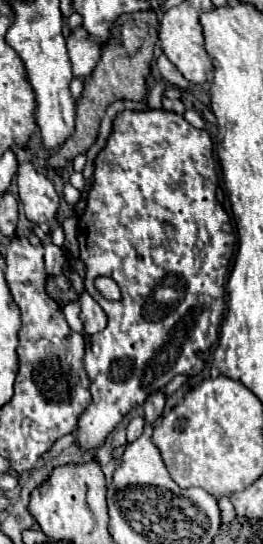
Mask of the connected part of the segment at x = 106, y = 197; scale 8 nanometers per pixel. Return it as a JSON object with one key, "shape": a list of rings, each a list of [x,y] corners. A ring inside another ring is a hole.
{"shape":[[[147,109],[147,111],[123,111],[121,115],[117,115],[115,123],[113,123],[113,133],[107,141],[107,147],[97,155],[95,159],[95,181],[93,187],[89,191],[87,197],[87,207],[79,217],[79,231],[77,231],[77,239],[79,239],[79,249],[81,249],[81,259],[87,267],[85,273],[85,289],[87,293],[101,305],[101,309],[107,313],[107,329],[103,329],[97,335],[91,335],[91,347],[87,347],[85,351],[85,371],[89,375],[91,381],[91,405],[85,409],[85,413],[79,417],[77,427],[73,431],[75,437],[75,445],[81,451],[93,451],[97,447],[101,447],[107,439],[107,435],[117,427],[117,423],[121,423],[121,419],[137,405],[145,403],[145,397],[163,389],[175,375],[187,375],[193,377],[197,373],[201,373],[203,369],[203,361],[197,357],[199,351],[207,351],[211,349],[217,339],[219,339],[219,325],[223,321],[223,313],[225,313],[225,279],[229,273],[229,263],[233,257],[233,247],[235,247],[235,233],[231,227],[231,219],[229,215],[223,211],[223,207],[217,203],[215,197],[217,191],[217,173],[215,173],[215,161],[213,161],[213,141],[209,137],[207,131],[203,129],[195,129],[193,125],[189,125],[183,115],[165,111],[165,109]],[[99,275],[107,275],[111,279],[115,279],[115,283],[121,289],[123,299],[121,301],[107,301],[103,299],[95,285],[93,279]]]}

